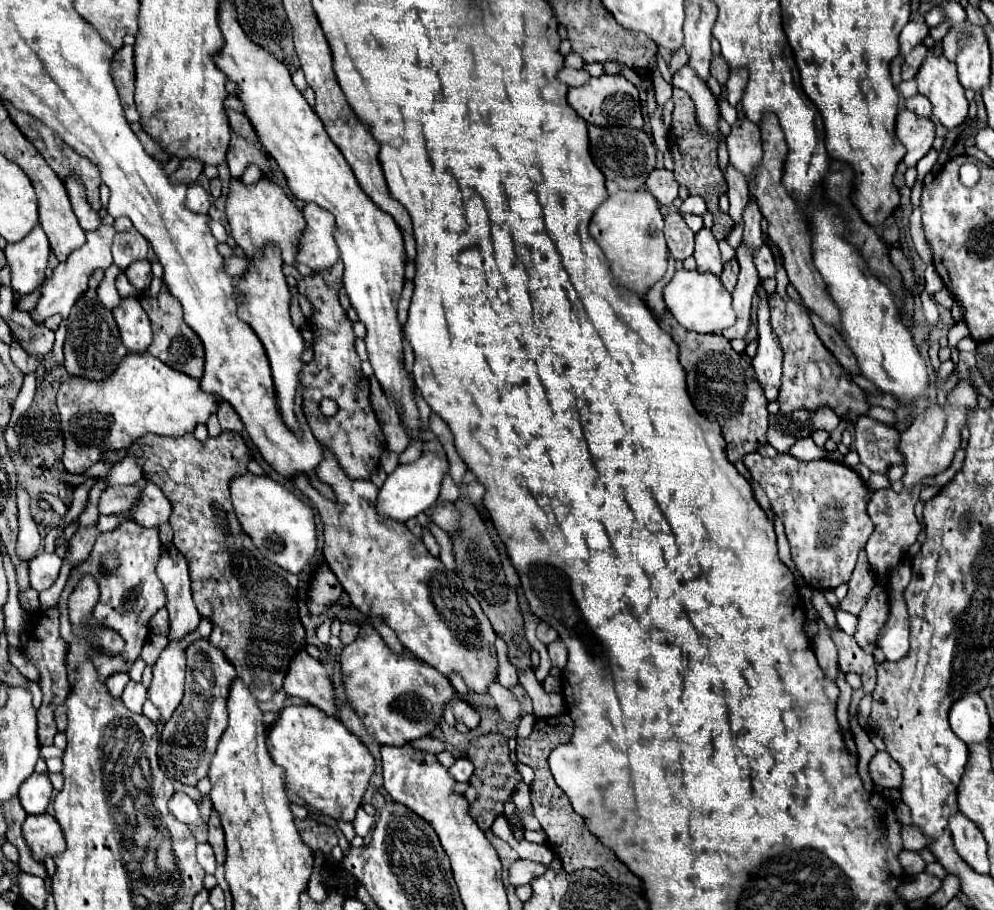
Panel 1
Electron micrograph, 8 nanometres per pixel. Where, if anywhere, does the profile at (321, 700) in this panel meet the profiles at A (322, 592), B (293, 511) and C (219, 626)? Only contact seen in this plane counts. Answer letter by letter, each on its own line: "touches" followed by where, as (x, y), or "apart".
A: apart
B: apart
C: touches (288, 665)

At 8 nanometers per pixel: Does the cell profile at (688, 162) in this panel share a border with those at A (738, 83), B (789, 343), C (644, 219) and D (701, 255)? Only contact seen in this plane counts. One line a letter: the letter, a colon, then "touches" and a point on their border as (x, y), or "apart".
A: apart
B: apart
C: apart
D: touches (714, 235)

